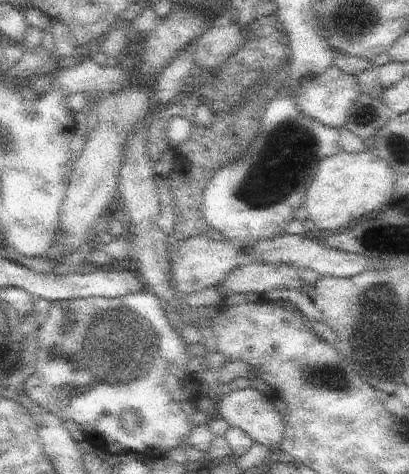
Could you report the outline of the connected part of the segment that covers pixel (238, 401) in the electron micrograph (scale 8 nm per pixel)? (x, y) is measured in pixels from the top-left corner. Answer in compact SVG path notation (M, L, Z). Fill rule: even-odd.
M251 386L218 397L214 415L224 418L231 427L243 430L255 443L267 446L272 452L280 448L285 438L285 419L274 407L273 398Z

